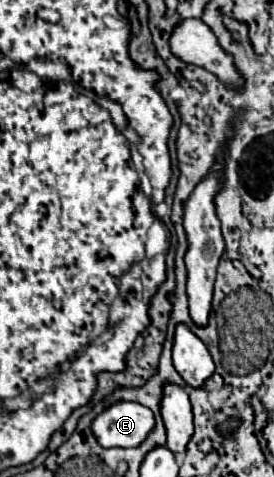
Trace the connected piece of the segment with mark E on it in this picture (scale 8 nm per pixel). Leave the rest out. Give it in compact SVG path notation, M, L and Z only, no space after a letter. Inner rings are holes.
M119 401L105 409L91 425L103 447L139 447L155 427L155 415L139 403Z

